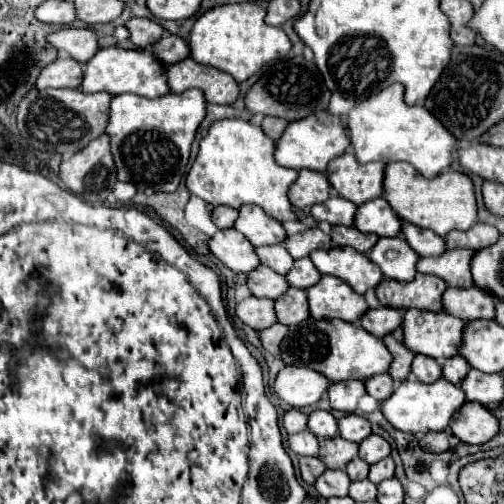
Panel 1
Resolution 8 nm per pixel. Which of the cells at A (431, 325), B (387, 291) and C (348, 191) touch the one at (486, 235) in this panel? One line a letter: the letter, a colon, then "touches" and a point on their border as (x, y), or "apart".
A: apart
B: apart
C: apart

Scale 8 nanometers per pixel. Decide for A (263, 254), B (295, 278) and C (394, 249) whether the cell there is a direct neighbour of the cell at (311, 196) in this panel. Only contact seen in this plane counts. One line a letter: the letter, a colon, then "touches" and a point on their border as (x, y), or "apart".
A: apart
B: apart
C: apart

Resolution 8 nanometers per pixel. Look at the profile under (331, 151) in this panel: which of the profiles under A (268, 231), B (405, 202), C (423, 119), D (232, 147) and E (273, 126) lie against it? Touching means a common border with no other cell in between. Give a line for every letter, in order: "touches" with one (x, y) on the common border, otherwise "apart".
A: apart
B: apart
C: touches (346, 133)
D: touches (280, 164)
E: touches (282, 132)

